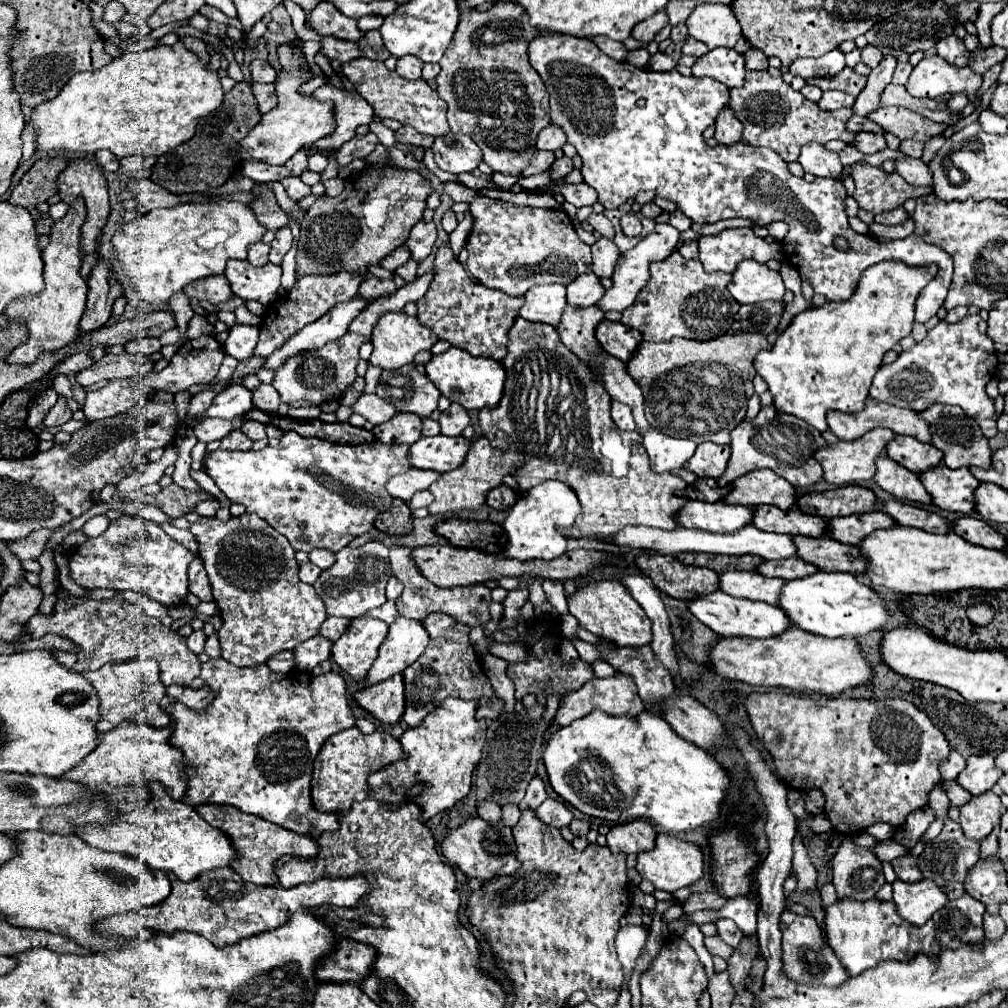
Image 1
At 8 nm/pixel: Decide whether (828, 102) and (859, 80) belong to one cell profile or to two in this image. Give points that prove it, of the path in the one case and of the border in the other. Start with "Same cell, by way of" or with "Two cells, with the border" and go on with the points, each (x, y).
Two cells, with the border (824, 92), (830, 90), (844, 91), (845, 93), (848, 93), (849, 95), (852, 95), (854, 98), (856, 98)

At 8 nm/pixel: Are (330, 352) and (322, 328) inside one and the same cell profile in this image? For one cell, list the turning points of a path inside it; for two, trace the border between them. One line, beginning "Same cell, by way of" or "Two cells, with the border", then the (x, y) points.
Two cells, with the border (274, 370), (281, 367), (289, 357), (312, 348), (321, 347), (325, 343), (335, 341), (335, 339), (340, 339), (348, 332)

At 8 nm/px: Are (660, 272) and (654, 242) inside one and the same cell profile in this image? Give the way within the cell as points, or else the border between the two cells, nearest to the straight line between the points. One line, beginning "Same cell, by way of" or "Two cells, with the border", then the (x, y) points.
Two cells, with the border (622, 312), (627, 307), (633, 305), (639, 291), (642, 291), (647, 286), (650, 279), (650, 266), (654, 262), (665, 261), (676, 251)

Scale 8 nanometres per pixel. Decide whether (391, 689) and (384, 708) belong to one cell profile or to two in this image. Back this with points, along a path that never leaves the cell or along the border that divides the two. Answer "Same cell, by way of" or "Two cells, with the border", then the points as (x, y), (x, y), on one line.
Same cell, by way of (386, 690)

